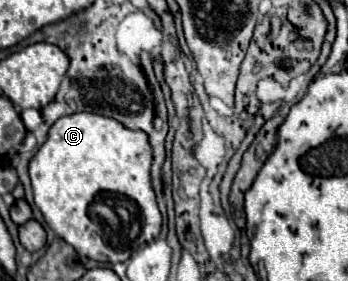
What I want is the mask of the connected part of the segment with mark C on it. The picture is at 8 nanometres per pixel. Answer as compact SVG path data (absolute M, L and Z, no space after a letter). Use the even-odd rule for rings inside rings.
M76 112L58 118L46 136L46 142L38 148L30 160L28 172L34 192L34 202L40 208L46 224L56 236L66 240L80 256L96 262L124 262L142 244L154 240L162 228L162 216L156 204L156 196L150 184L152 148L148 136L140 130L128 130L118 120L92 112ZM114 214L118 224L114 224Z

